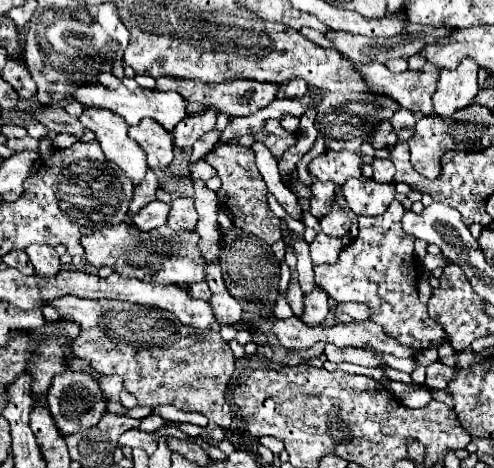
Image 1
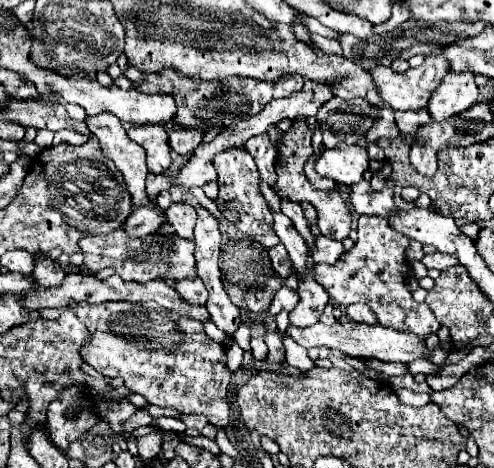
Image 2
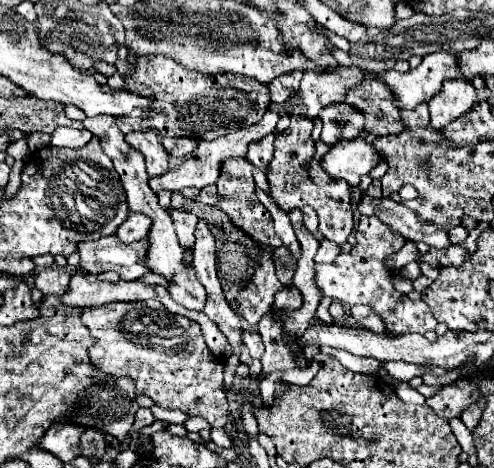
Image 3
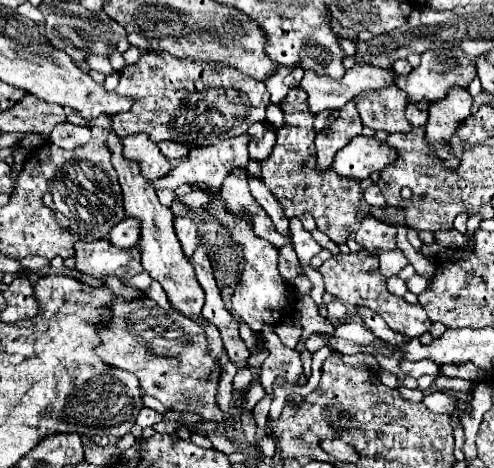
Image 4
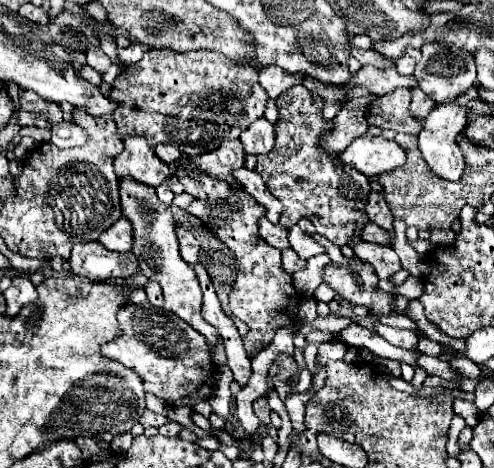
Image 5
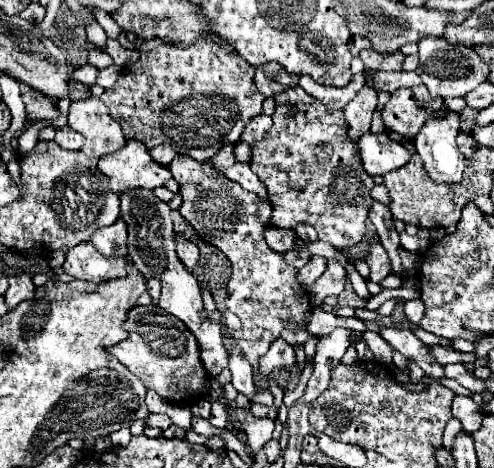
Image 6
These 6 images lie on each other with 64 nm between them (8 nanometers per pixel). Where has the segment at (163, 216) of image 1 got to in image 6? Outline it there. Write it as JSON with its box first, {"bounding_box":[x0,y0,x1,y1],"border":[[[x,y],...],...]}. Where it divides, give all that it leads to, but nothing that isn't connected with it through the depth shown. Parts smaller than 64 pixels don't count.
{"bounding_box":[90,218,128,256],"border":[[[118,218],[112,226],[100,228],[94,232],[90,242],[104,252],[104,256],[126,256],[128,254],[128,228],[122,218]]]}

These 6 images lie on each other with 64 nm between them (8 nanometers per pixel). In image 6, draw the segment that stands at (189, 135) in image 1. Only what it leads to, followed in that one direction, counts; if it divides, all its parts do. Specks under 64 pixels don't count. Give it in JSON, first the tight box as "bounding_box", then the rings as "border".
{"bounding_box":[150,144,178,166],"border":[[[164,144],[164,146],[156,146],[156,148],[152,148],[152,150],[150,150],[150,156],[156,158],[156,162],[168,166],[178,154],[176,154],[176,150],[172,150],[172,148],[168,148],[168,146]]]}

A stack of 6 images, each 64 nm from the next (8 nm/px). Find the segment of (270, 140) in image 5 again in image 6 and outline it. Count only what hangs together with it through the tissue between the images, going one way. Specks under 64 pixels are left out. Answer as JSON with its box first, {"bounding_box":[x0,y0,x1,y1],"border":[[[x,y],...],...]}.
{"bounding_box":[242,114,272,146],"border":[[[260,114],[260,116],[256,116],[256,120],[250,120],[246,124],[244,134],[242,134],[242,140],[252,146],[254,142],[264,140],[264,136],[266,136],[266,132],[268,132],[270,126],[272,126],[272,118],[268,118],[266,114]]]}

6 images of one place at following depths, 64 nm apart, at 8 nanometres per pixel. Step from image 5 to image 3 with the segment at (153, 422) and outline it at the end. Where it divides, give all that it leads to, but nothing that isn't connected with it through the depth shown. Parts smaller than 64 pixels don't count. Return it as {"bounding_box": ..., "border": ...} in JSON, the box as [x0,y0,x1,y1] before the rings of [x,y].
{"bounding_box":[134,408,154,430],"border":[[[140,408],[138,412],[136,412],[136,418],[134,418],[134,430],[140,430],[142,426],[148,426],[148,424],[152,424],[154,422],[154,416],[152,416],[152,412],[150,412],[150,408]]]}

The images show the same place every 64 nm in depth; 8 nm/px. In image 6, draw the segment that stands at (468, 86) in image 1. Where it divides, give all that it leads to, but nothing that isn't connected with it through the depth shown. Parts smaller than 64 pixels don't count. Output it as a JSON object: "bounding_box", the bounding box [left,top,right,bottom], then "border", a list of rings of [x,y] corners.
{"bounding_box":[414,110,464,182],"border":[[[444,110],[444,116],[426,120],[414,138],[414,146],[422,164],[434,182],[460,182],[464,172],[464,156],[456,146],[460,132],[460,114]]]}

